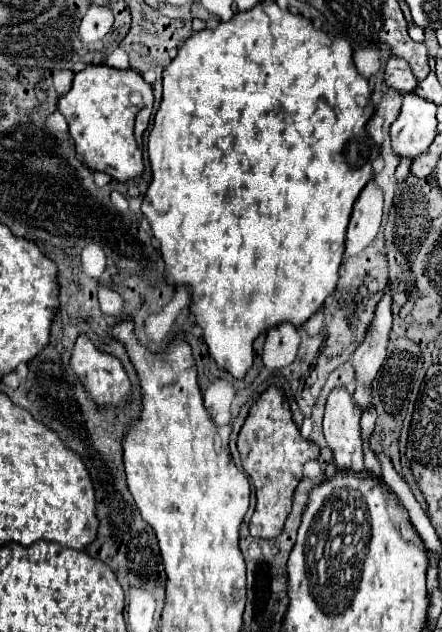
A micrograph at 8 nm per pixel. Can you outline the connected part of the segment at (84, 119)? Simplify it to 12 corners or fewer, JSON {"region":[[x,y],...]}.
{"region":[[89,65],[59,101],[91,171],[145,171],[135,117],[153,107],[137,71]]}

